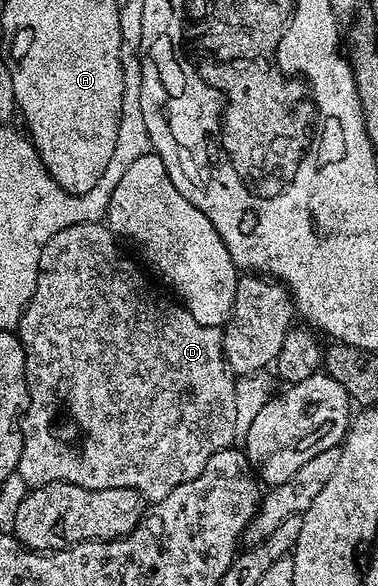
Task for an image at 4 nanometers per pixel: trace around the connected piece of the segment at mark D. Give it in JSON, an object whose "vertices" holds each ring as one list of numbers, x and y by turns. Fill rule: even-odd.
{"vertices":[[80,222,73,226,65,226,63,230,57,230,57,234,53,234,53,238,49,238,49,242,41,250,39,255,39,277,37,278,37,286,35,293,27,308,23,312,23,316,19,320,17,335,21,346,25,350,25,378,27,379,27,411,21,417,21,427,23,429,23,445,21,446,21,458,19,459,19,467,17,469,18,479,23,479,27,486,31,488,40,488,49,482,69,482,77,486,85,486,89,490,105,490,106,488,132,488,143,495,144,501,154,502,165,498,165,494,169,494,173,490,177,490,177,486,181,486,181,482,189,482,193,478,197,478,201,474,201,470,205,470,205,462,209,462,209,458,213,458,213,454,217,454,223,448,230,448,236,443,237,439,237,394,235,393,236,377,233,375,230,366,227,365,227,359,223,353,223,333,219,328,213,326,203,326,201,322,197,322,197,318,193,318,193,314,189,314,189,310,184,308,182,303,176,302,174,299,166,300,161,293,155,292,153,285,147,281,147,276,119,249,120,241,114,232,107,227,106,223,89,224]]}

